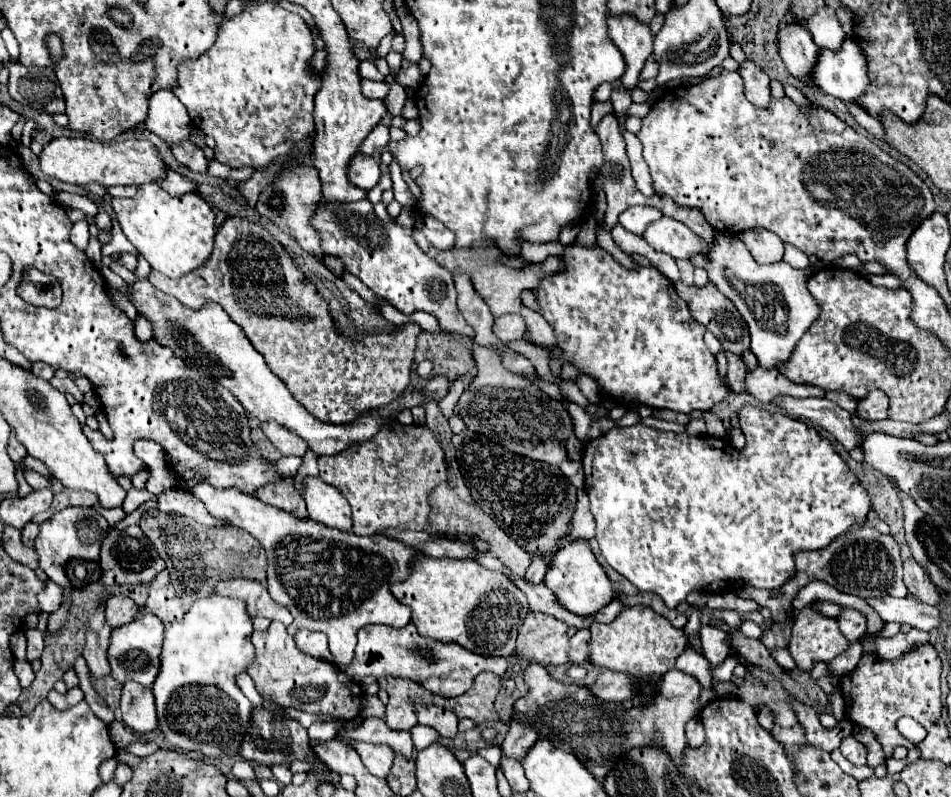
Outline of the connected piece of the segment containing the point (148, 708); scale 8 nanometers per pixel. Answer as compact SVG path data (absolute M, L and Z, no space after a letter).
M126 682L123 685L122 700L120 700L122 722L136 734L152 732L158 726L158 720L154 718L152 702L154 702L154 696L150 688L136 682Z

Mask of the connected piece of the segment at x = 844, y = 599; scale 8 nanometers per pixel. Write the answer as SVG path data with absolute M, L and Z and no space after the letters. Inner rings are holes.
M814 580L801 588L792 605L794 609L801 610L816 600L829 601L866 614L868 616L868 632L876 632L876 630L880 630L884 626L880 616L867 604L865 599L842 593L823 581Z

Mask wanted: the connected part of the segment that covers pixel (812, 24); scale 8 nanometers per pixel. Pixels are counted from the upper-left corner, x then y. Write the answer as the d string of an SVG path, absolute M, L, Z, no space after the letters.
M822 6L818 8L818 12L806 20L806 28L810 30L814 42L818 44L818 48L824 50L832 50L838 52L846 34L838 22L838 16L832 8Z

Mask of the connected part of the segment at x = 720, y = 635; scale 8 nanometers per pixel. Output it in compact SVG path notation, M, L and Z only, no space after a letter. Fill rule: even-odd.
M702 626L702 654L708 658L712 668L720 666L730 654L728 634L714 626Z

